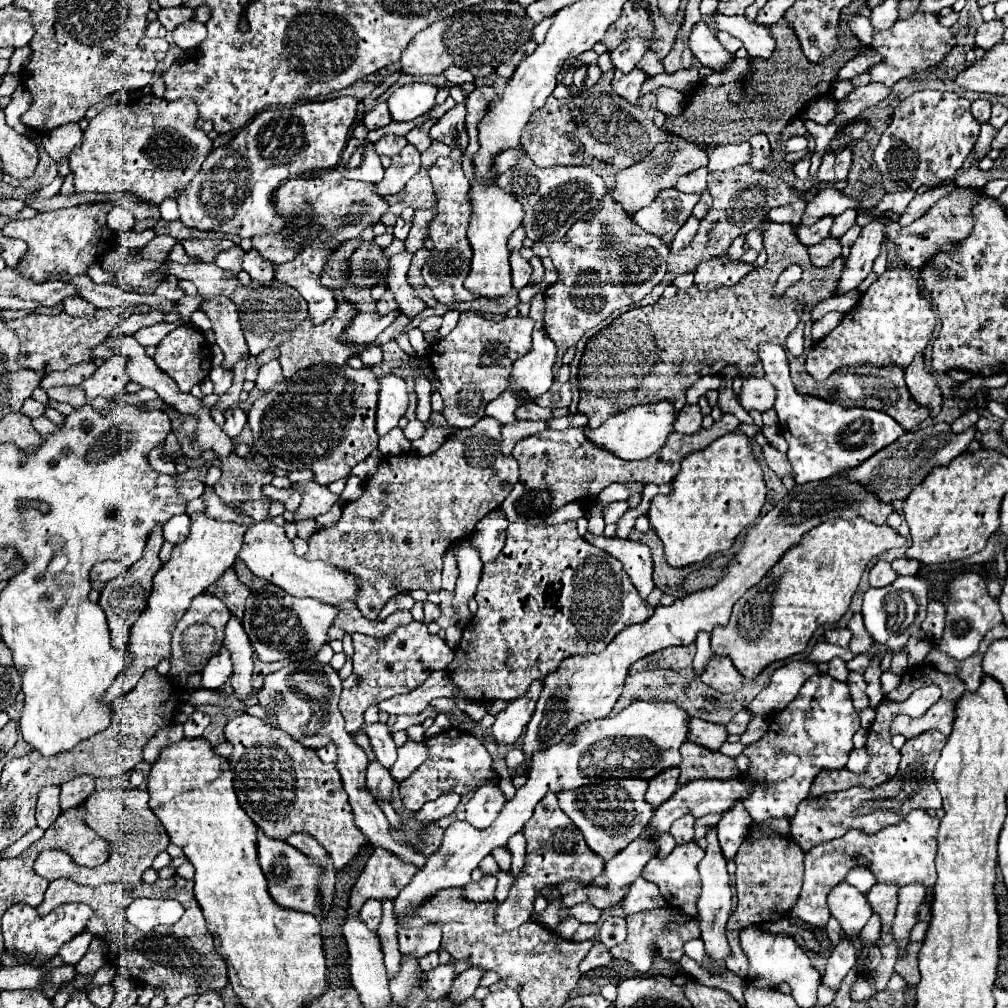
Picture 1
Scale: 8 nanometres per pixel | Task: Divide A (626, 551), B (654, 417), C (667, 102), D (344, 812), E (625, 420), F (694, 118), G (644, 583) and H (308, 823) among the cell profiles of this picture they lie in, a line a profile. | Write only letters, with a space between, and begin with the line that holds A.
A G
B E
C
D H
F

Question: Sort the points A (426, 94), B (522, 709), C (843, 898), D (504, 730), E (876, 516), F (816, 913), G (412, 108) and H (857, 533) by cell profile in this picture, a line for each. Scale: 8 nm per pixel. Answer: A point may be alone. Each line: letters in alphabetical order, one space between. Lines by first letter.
A G
B D
C
E
F
H

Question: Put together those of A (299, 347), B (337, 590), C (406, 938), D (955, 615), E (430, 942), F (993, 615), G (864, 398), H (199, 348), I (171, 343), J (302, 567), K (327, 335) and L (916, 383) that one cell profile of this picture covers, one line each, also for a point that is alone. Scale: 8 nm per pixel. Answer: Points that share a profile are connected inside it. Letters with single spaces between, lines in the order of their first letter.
A K
B J
C E
D F
G
H I
L

